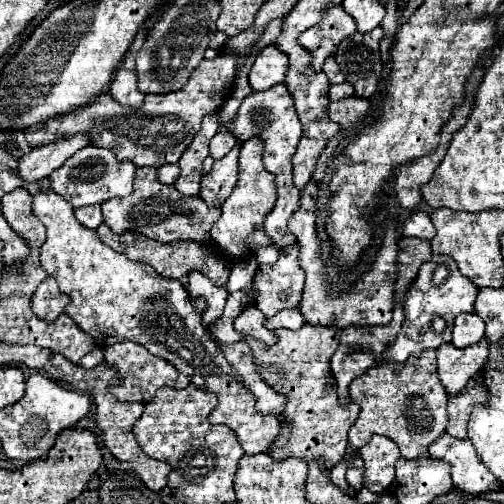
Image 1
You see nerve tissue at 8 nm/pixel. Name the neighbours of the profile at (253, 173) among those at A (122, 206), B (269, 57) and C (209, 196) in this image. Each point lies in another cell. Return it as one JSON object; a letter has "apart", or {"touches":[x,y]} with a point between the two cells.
{"A":{"touches":[211,227]},"B":"apart","C":{"touches":[237,175]}}

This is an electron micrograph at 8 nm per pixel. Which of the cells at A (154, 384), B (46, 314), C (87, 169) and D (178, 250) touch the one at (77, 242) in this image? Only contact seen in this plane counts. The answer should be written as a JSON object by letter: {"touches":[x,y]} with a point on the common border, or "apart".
{"A":{"touches":[153,354]},"B":{"touches":[60,292]},"C":{"touches":[62,197]},"D":{"touches":[138,261]}}

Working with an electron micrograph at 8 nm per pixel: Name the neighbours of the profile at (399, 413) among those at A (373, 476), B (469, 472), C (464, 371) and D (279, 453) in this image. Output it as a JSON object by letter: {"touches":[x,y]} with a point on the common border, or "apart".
{"A":{"touches":[387,438]},"B":{"touches":[433,441]},"C":{"touches":[438,376]},"D":{"touches":[354,422]}}

